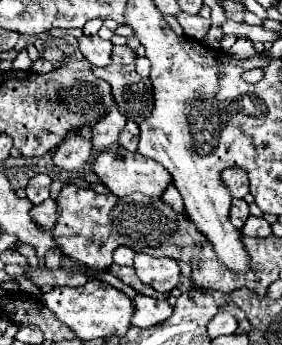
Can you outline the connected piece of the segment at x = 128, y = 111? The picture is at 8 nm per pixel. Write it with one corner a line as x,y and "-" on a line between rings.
110,64
106,68
96,68
94,74
98,78
104,78
114,92
118,110
128,118
140,124
150,116
154,100
152,100
152,84
148,78
142,78
136,72
134,64
122,66
122,64

